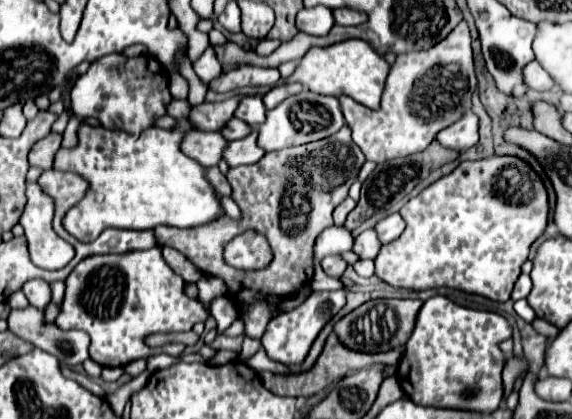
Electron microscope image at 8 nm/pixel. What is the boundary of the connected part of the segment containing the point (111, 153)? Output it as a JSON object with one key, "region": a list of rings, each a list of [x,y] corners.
{"region":[[[179,118],[171,130],[147,128],[139,134],[139,138],[133,138],[123,130],[81,126],[77,132],[79,146],[71,150],[59,148],[53,164],[53,168],[57,170],[77,172],[89,180],[89,190],[85,198],[77,206],[73,206],[63,218],[65,230],[69,230],[69,234],[73,234],[81,242],[93,242],[105,228],[153,230],[159,224],[175,226],[175,228],[195,228],[195,226],[211,224],[217,218],[221,218],[225,212],[217,190],[205,178],[205,168],[181,152],[181,142],[189,130],[193,130],[189,118]]]}

